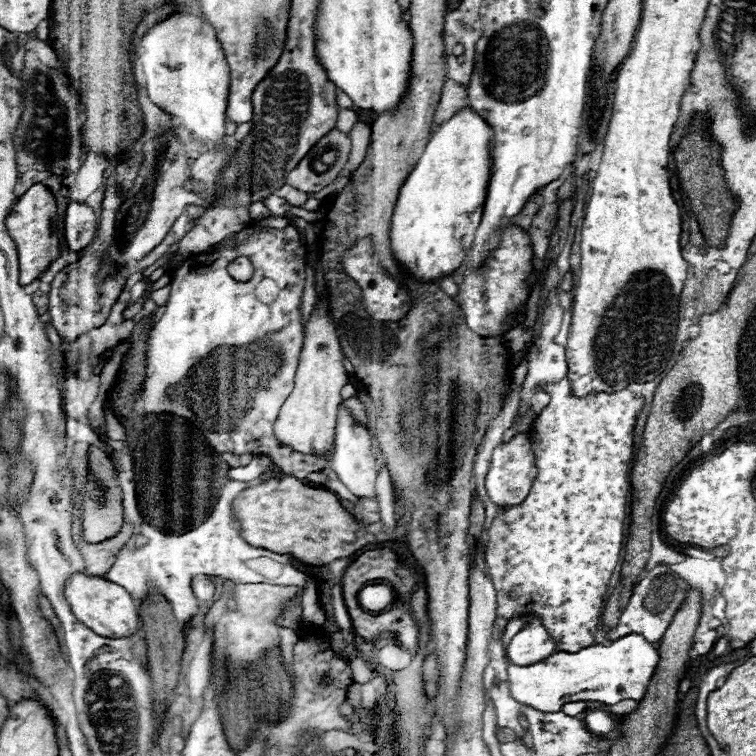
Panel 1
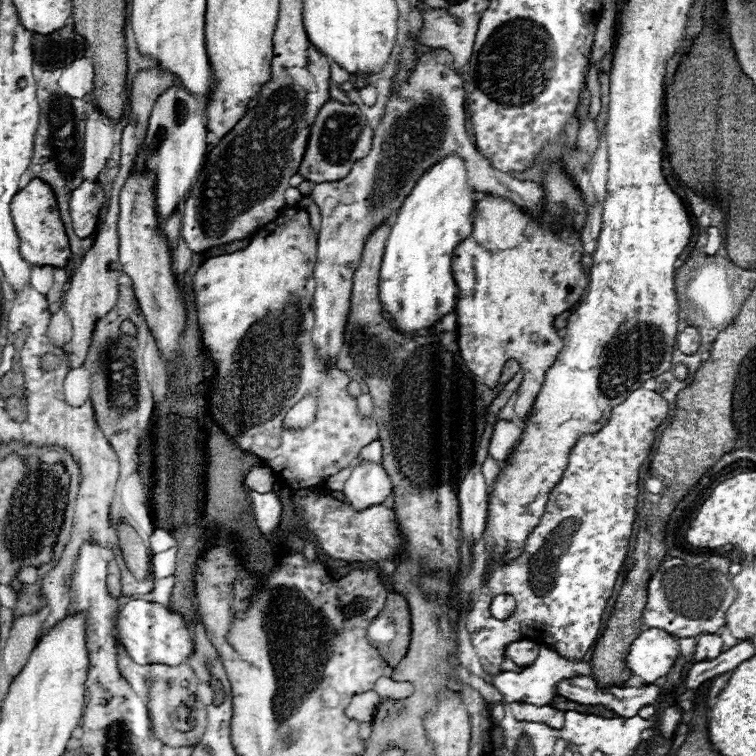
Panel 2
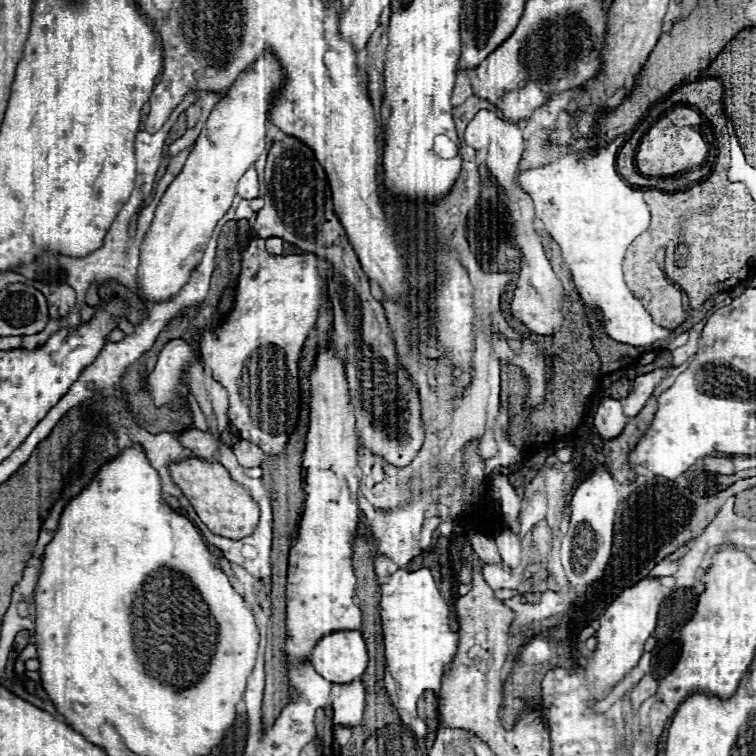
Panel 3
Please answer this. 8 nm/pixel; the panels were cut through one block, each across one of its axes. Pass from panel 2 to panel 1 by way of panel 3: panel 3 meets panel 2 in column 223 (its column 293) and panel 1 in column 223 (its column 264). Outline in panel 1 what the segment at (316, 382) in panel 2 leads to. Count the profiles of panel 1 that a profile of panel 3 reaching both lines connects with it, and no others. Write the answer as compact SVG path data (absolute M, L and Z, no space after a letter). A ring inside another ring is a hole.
M292 224L286 228L258 228L258 230L248 226L242 232L232 234L228 238L248 238L248 240L238 250L218 248L212 254L192 256L180 262L176 270L172 272L170 298L166 302L164 316L154 326L148 340L146 380L144 380L144 388L140 392L138 402L134 404L134 410L138 414L170 412L176 416L184 416L192 420L198 430L204 432L207 443L216 452L264 454L272 458L272 462L286 474L292 474L304 480L308 474L324 470L326 460L322 456L296 452L290 446L278 446L278 440L274 438L274 420L278 418L280 406L292 392L292 382L294 382L294 374L298 368L298 358L300 358L300 350L304 342L304 324L302 324L300 308L302 308L302 292L304 292L304 278L306 278L306 250L300 250L302 242ZM238 256L248 256L254 266L254 276L248 282L236 282L228 274L228 264L234 262ZM264 278L272 278L280 288L272 304L262 304L254 294L256 286ZM246 405L250 405L250 410L246 412L242 420L236 422L236 418L244 412Z

